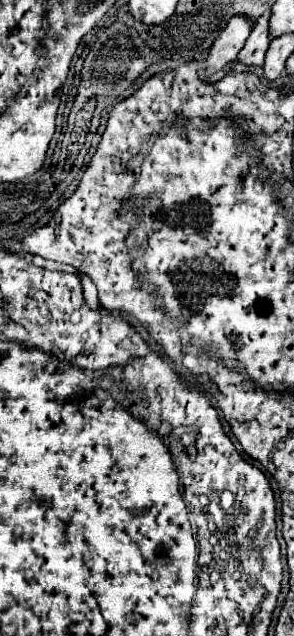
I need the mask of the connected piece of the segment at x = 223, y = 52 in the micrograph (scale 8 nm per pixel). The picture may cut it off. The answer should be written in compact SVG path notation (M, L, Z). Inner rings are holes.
M233 17L227 27L217 35L217 39L213 41L209 55L207 55L207 75L213 75L217 71L221 71L227 63L231 63L237 53L243 49L249 31L251 31L253 23L247 17Z

